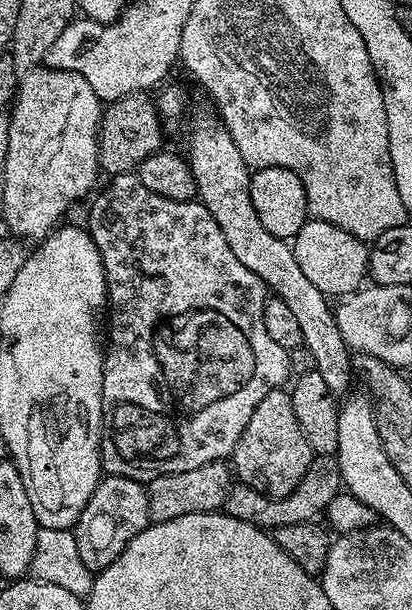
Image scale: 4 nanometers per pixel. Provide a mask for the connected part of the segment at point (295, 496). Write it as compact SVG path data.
M320 455L313 460L312 466L306 471L302 483L288 497L263 497L248 485L233 484L228 490L226 512L231 517L249 521L265 531L275 531L283 525L294 523L315 522L325 512L327 505L335 496L342 492L340 469L336 465L335 456Z

